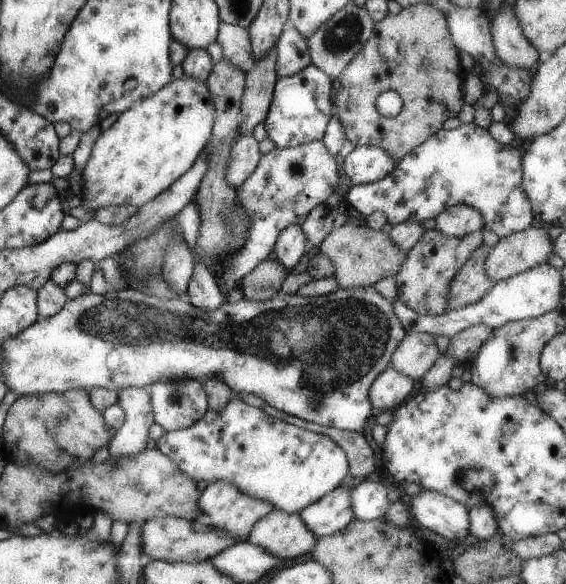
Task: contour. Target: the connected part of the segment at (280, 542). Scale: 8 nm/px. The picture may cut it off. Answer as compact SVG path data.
M276 509L256 521L246 541L286 561L310 553L318 537L304 525L300 512L288 514Z

